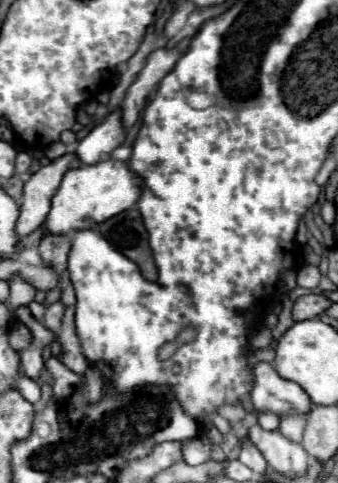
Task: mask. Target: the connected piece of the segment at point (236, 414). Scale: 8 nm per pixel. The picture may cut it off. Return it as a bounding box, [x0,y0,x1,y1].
[219,406,245,424]

